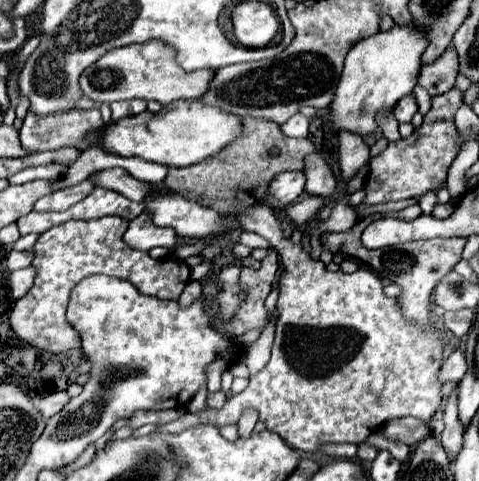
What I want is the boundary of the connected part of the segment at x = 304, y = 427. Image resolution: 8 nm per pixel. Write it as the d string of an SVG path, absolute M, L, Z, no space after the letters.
M268 207L240 209L238 219L246 231L254 231L268 239L282 261L280 279L276 283L278 319L272 357L260 373L250 377L250 385L242 393L230 397L220 411L206 409L198 415L186 413L184 419L160 425L154 433L182 433L194 425L234 425L240 415L252 407L258 411L268 431L278 433L298 451L314 453L320 443L362 443L374 429L380 429L382 423L394 417L412 415L420 421L430 421L442 399L438 371L440 359L444 357L444 341L440 339L440 331L424 331L420 325L410 323L402 315L400 303L384 295L384 283L368 265L362 265L354 273L332 273L324 263L314 261L300 243L292 243L282 235L280 223Z

